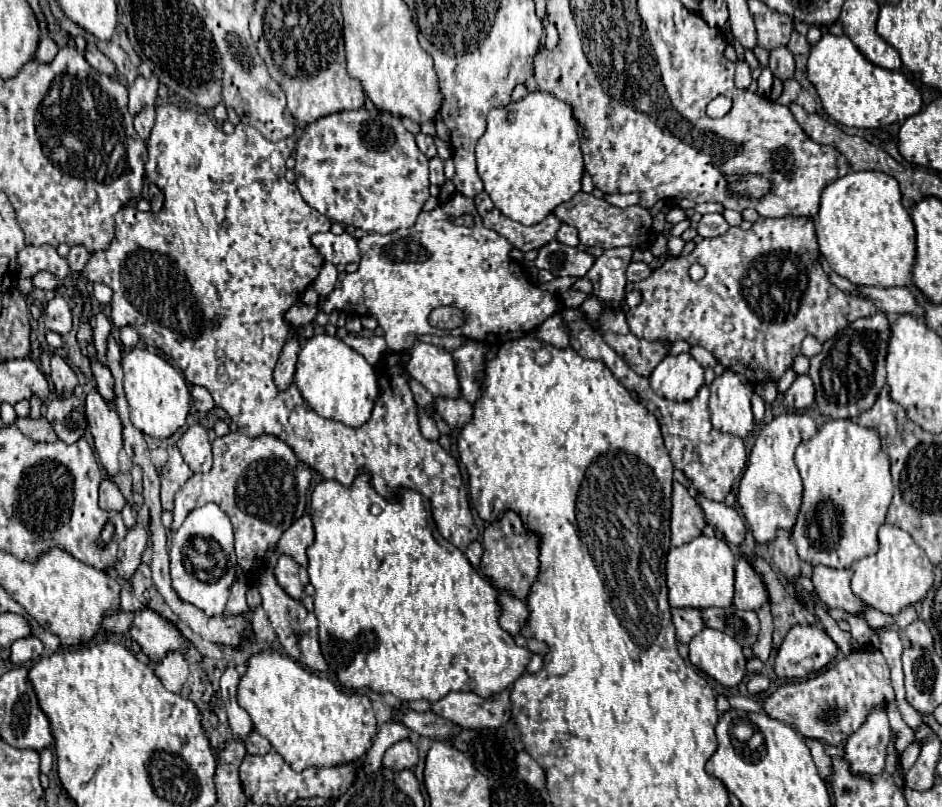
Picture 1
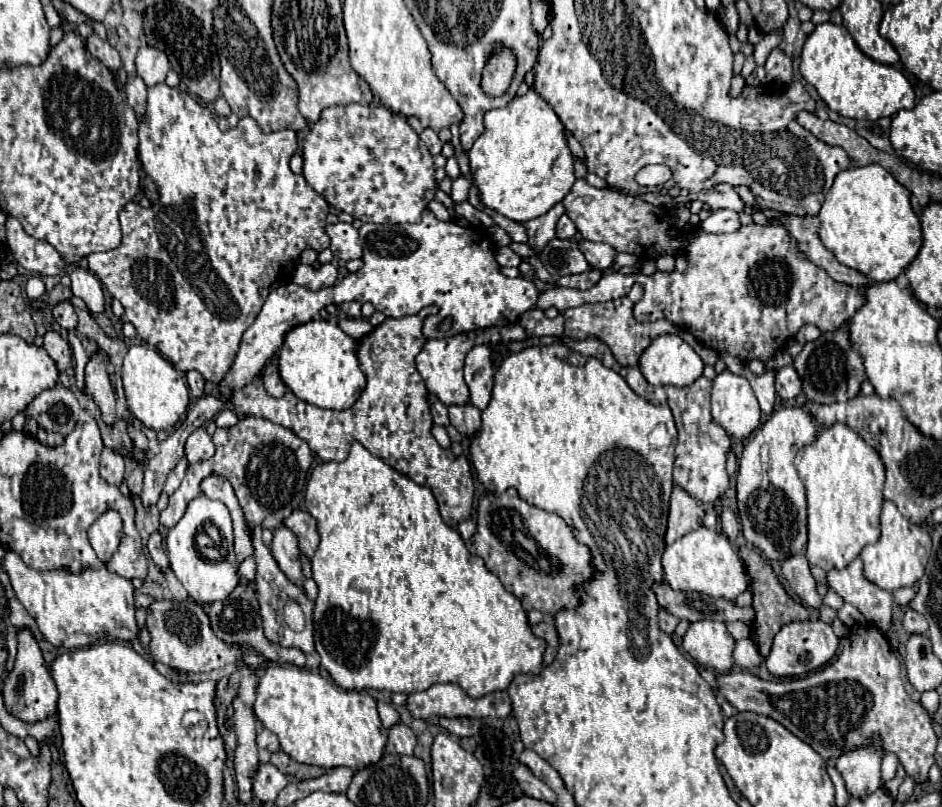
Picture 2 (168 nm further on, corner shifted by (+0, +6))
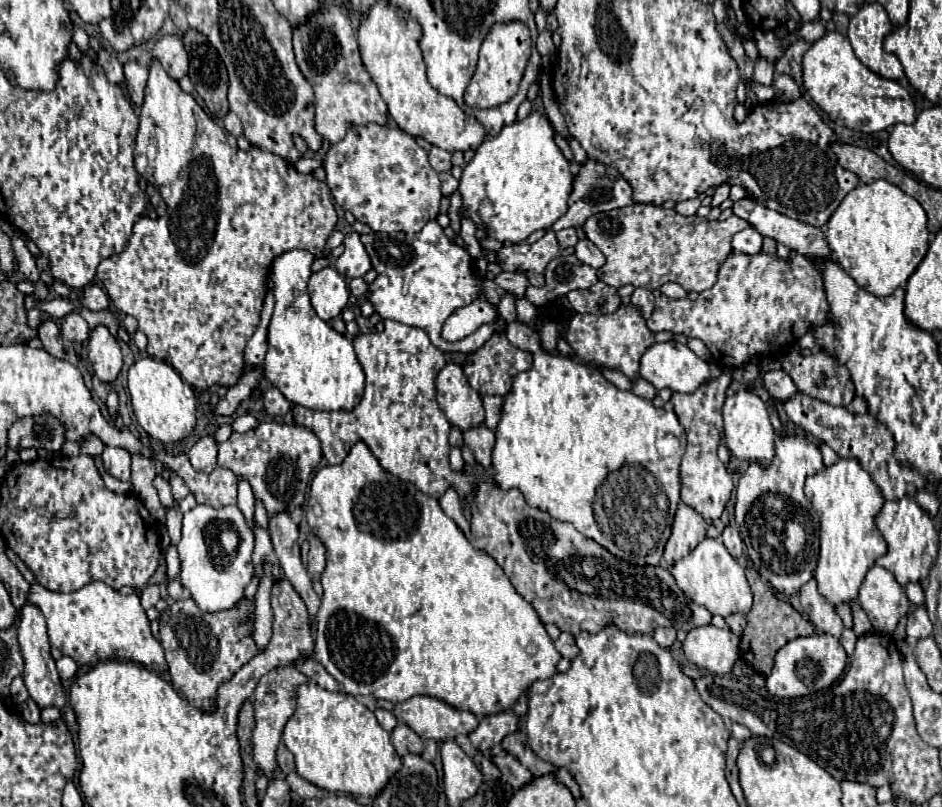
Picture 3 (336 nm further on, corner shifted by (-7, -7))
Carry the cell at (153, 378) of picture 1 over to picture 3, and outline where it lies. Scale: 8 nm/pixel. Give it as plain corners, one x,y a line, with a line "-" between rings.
141,358
129,368
129,394
139,426
155,440
163,444
179,442
195,428
195,392
183,384
179,374
165,362
153,358

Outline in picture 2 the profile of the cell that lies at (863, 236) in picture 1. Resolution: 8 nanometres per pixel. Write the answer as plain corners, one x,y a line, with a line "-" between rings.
866,165
840,171
818,213
820,239
836,259
872,281
896,279
918,255
922,245
920,219
912,211
910,191
884,167

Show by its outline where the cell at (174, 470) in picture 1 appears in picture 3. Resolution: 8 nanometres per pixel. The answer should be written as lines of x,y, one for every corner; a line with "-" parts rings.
173,474
173,476
169,478
169,484
171,484
171,490
173,490
173,498
175,498
175,502
183,500
183,498
189,494
187,484
185,484
177,474

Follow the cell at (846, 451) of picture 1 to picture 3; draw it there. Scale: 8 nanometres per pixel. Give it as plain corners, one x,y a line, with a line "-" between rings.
839,458
833,466
825,466
821,472
807,478
805,494
811,498
821,520
821,552
815,570
819,592
831,604
853,602
867,570
887,552
887,542
875,524
875,516
885,504
881,488
857,458

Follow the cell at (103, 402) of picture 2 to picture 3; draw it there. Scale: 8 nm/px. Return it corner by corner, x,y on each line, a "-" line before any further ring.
97,326
93,330
93,338
89,340
87,352
89,352
89,362
93,366
93,374
101,382
115,382
123,364
117,338
113,338
107,328

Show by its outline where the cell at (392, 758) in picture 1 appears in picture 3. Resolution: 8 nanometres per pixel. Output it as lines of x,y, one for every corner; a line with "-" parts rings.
399,724
393,732
391,732
391,742
397,750
399,756
405,756
405,754
421,754
423,752
423,744
421,744
421,738
409,730
409,726
405,724

